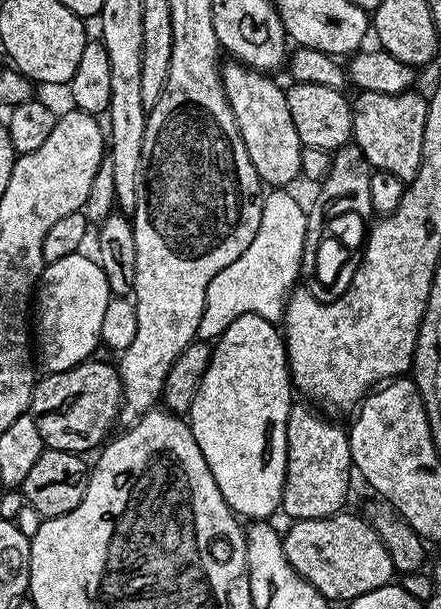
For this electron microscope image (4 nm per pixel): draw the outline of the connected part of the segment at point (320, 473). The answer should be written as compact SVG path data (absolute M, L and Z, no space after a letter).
M292 401L287 417L287 467L282 513L287 513L291 520L317 520L340 513L346 507L343 505L347 502L351 474L353 478L348 431L320 413L310 401Z

